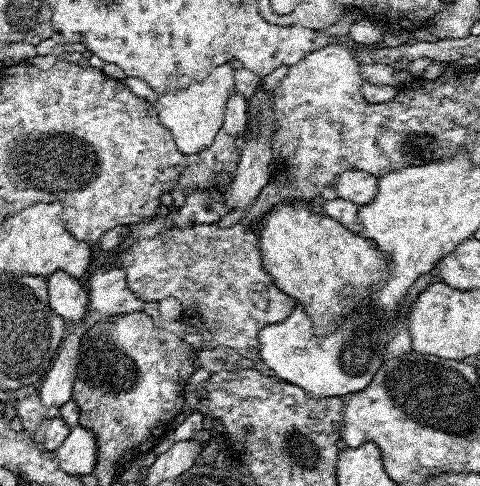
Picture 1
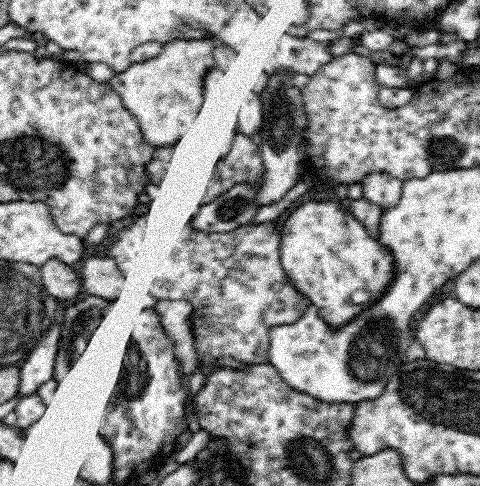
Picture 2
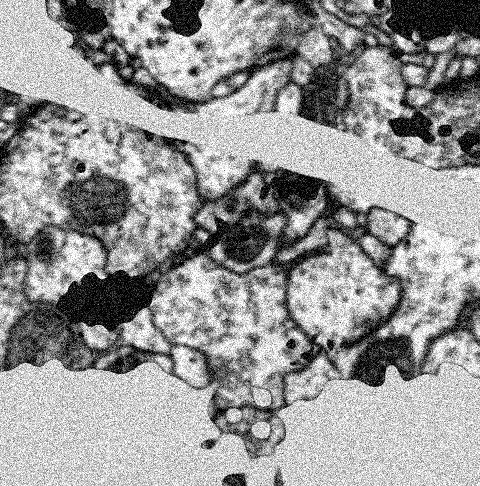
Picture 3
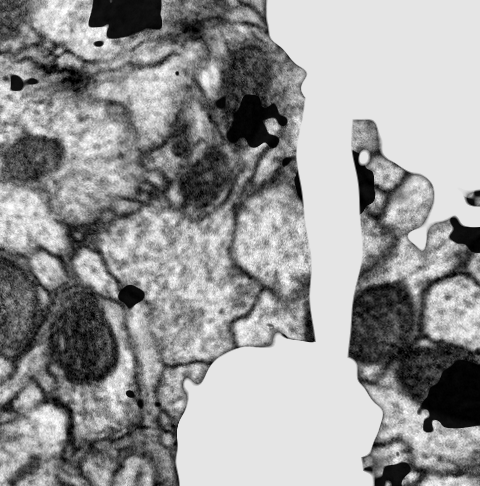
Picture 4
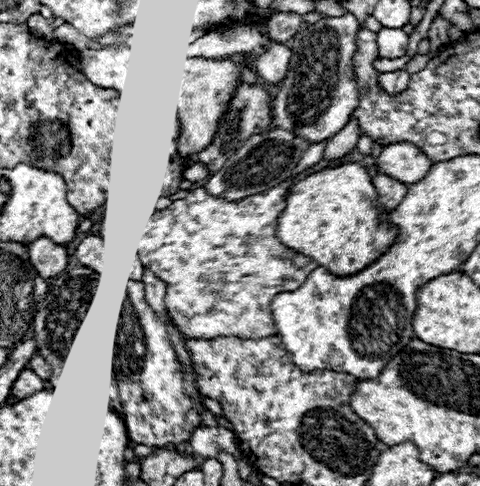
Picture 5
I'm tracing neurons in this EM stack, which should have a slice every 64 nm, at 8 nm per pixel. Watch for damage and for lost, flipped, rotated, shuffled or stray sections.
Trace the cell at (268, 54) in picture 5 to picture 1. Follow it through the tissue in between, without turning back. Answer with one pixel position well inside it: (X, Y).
(237, 115)

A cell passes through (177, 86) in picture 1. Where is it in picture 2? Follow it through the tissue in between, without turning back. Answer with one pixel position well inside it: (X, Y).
(142, 54)

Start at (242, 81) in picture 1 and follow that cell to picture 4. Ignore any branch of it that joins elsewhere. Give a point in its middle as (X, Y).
(218, 47)

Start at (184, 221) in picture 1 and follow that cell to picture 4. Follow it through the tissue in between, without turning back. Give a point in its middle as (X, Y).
(211, 177)

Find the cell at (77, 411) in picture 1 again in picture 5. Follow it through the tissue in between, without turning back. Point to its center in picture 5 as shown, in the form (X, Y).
(40, 367)

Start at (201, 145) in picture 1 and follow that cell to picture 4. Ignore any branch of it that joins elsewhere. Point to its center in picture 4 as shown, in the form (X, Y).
(152, 96)

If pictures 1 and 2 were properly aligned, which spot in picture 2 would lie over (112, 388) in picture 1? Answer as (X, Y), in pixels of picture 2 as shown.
(127, 395)

